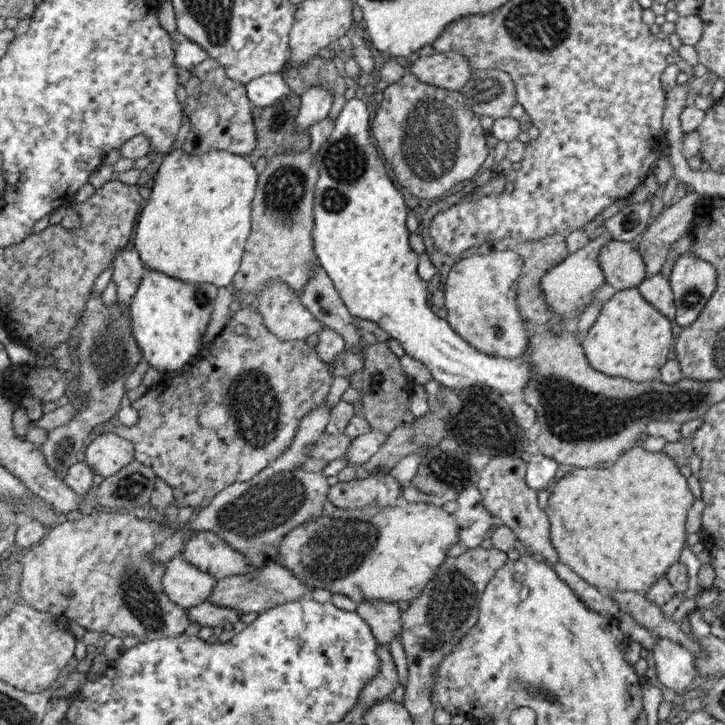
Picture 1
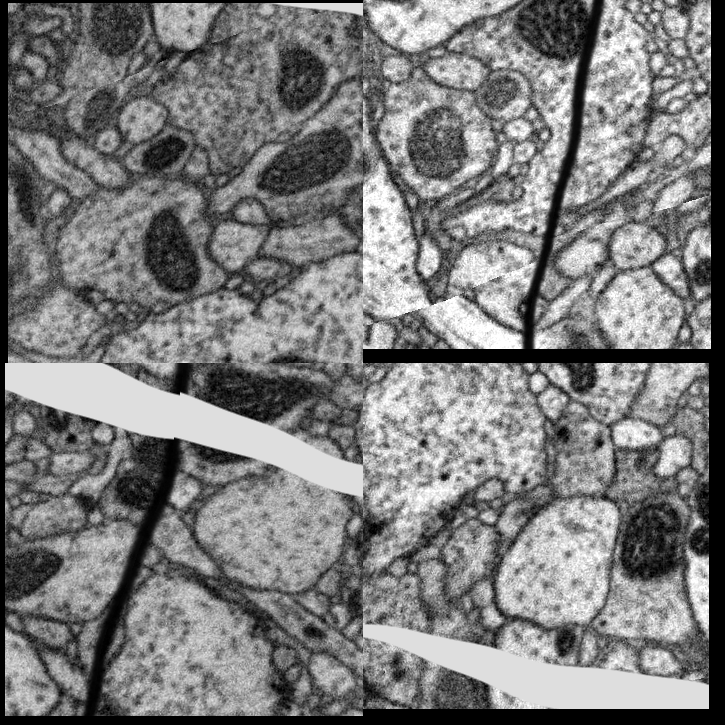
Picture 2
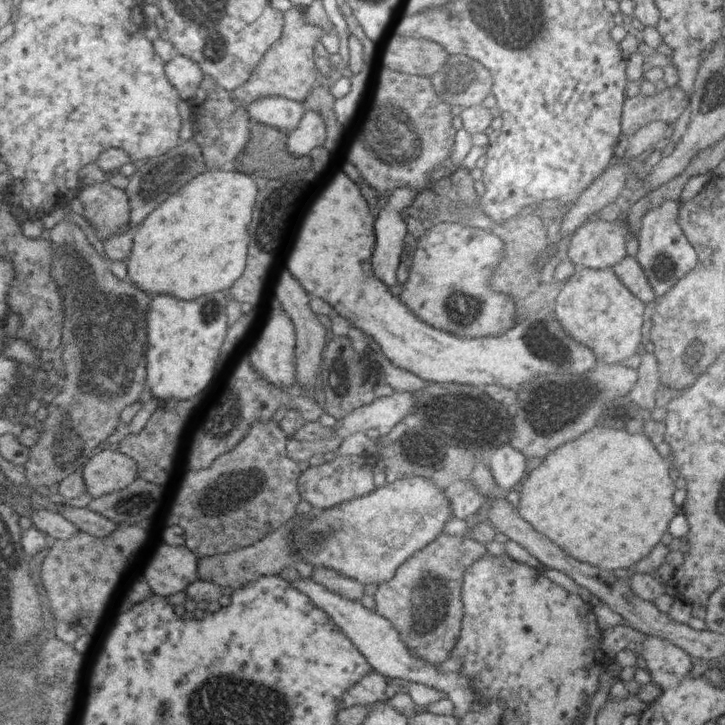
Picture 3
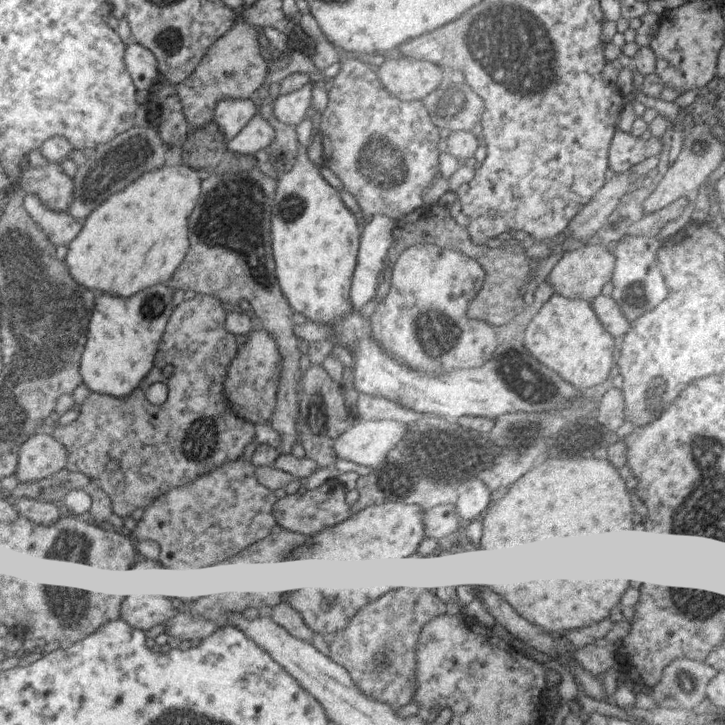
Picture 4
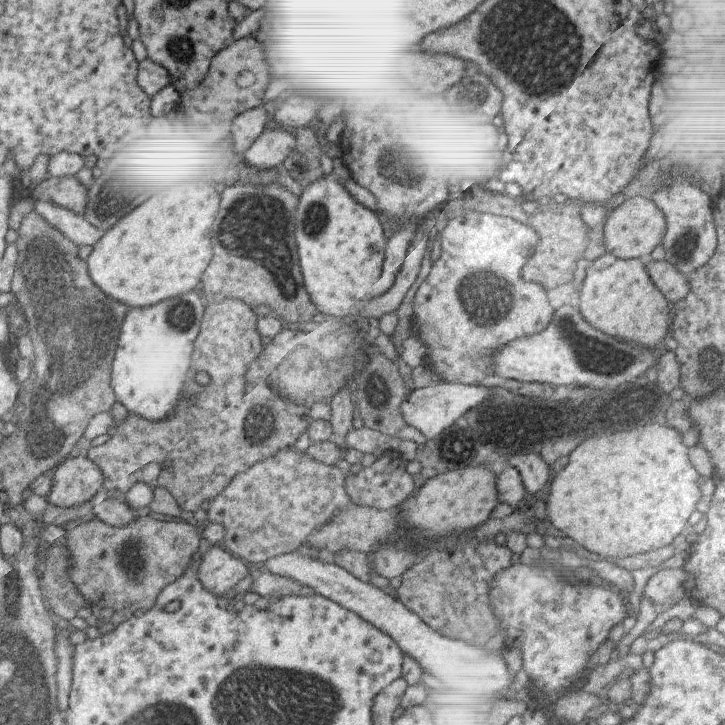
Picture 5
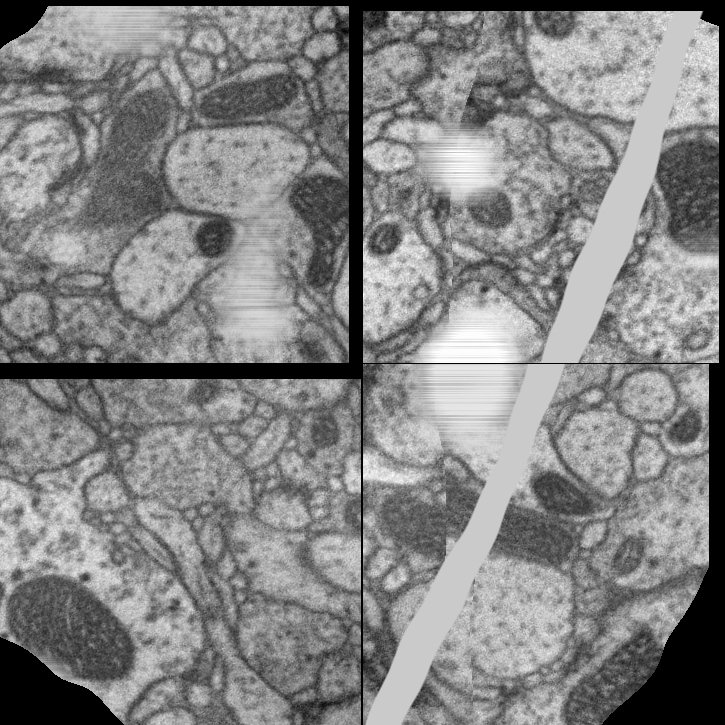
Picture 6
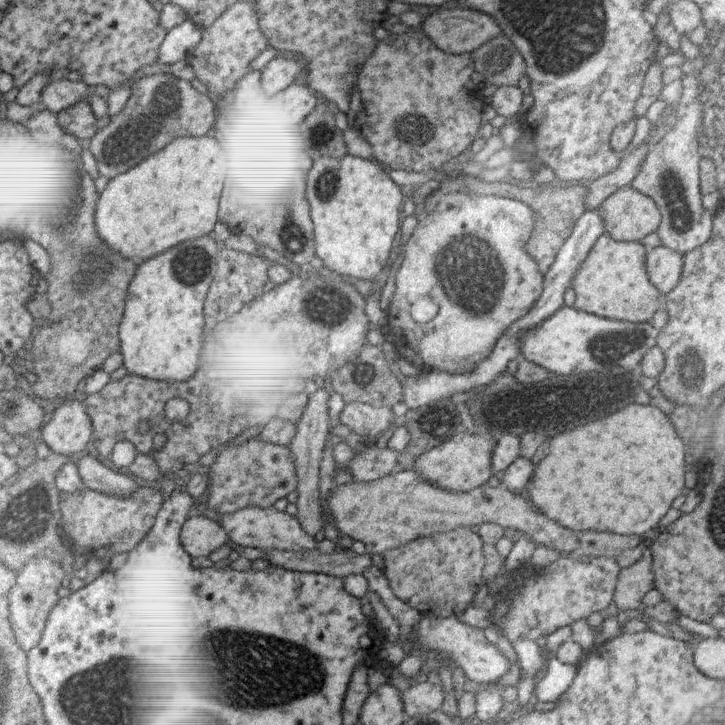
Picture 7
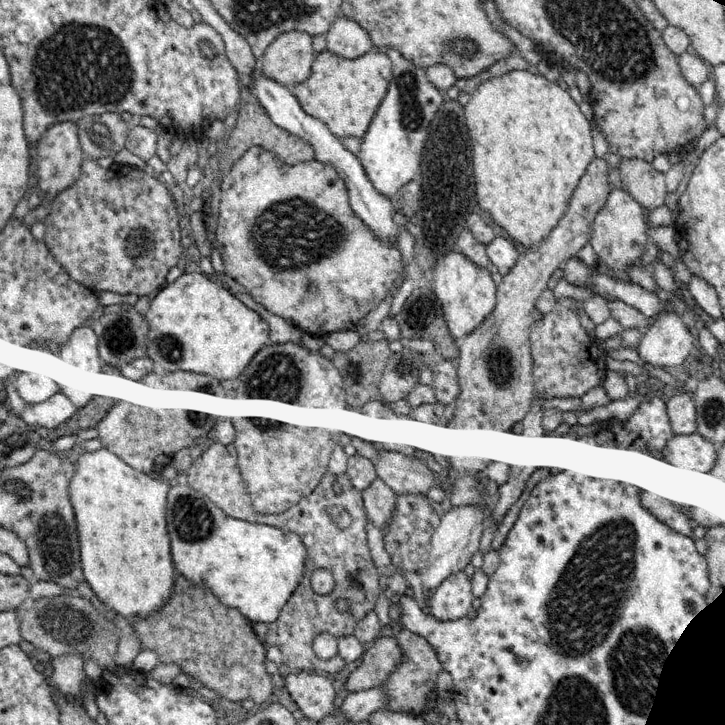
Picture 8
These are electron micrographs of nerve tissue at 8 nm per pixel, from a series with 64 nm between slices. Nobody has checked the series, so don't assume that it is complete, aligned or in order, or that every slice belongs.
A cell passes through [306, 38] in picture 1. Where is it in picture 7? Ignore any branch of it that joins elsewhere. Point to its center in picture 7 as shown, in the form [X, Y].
[224, 57]

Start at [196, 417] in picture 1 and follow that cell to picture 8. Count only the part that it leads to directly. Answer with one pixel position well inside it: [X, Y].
[332, 521]

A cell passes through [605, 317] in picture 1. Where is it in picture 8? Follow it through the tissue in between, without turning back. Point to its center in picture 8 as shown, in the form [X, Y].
[347, 93]

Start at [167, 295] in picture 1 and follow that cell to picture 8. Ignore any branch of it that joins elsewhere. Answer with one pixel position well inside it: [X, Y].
[257, 568]

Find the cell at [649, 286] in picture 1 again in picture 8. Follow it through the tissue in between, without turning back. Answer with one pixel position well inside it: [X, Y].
[344, 36]

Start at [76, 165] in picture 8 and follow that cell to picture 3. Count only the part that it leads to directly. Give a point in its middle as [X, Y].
[414, 56]

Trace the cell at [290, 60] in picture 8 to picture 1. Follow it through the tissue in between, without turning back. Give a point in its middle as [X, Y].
[622, 264]

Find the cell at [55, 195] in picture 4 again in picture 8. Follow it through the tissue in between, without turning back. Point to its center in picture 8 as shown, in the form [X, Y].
[8, 592]

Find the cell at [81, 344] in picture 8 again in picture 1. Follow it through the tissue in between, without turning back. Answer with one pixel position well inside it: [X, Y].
[316, 103]

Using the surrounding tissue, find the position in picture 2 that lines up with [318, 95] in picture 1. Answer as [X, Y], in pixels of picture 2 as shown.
[681, 433]

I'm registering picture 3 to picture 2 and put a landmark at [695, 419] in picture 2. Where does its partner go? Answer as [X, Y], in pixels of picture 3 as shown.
[327, 86]

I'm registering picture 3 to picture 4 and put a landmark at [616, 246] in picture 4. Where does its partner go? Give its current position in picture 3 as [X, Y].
[641, 210]

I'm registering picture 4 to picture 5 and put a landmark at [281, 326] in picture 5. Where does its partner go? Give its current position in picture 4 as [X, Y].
[253, 322]

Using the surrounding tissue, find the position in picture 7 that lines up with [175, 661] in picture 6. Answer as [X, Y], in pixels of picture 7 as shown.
[348, 644]

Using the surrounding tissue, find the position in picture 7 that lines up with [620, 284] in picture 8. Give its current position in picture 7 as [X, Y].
[533, 601]

